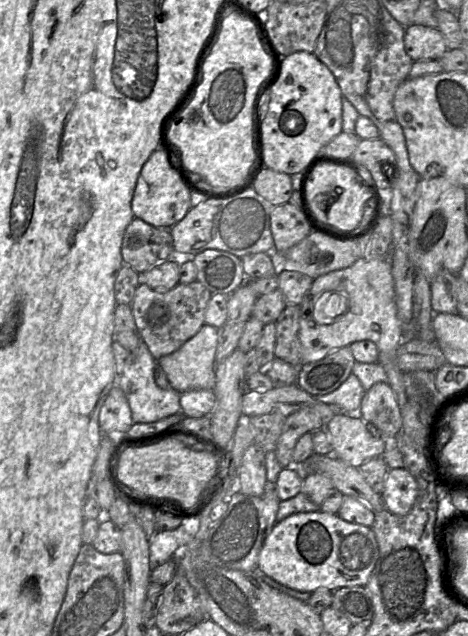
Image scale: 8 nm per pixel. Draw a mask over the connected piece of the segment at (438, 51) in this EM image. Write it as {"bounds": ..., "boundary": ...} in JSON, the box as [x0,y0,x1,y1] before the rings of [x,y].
{"bounds":[404,24,448,61],"boundary":[[[411,24],[405,28],[404,46],[413,61],[439,60],[448,50],[438,28]]]}

